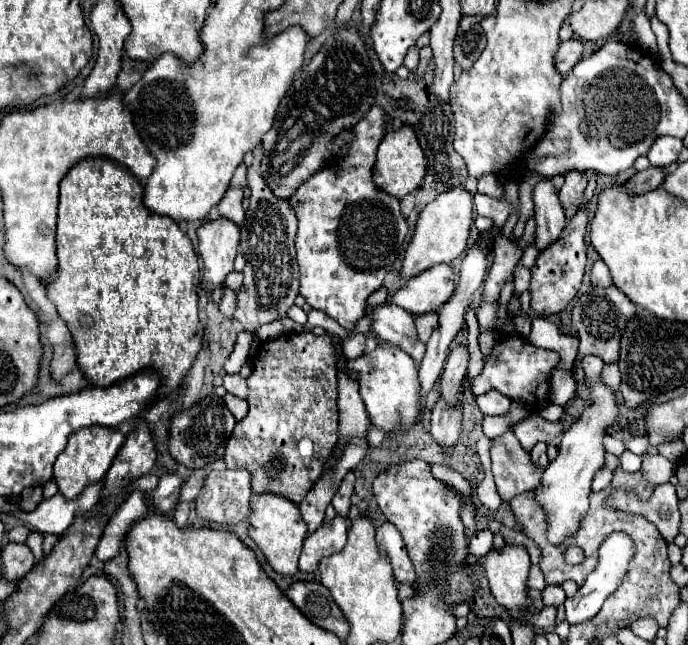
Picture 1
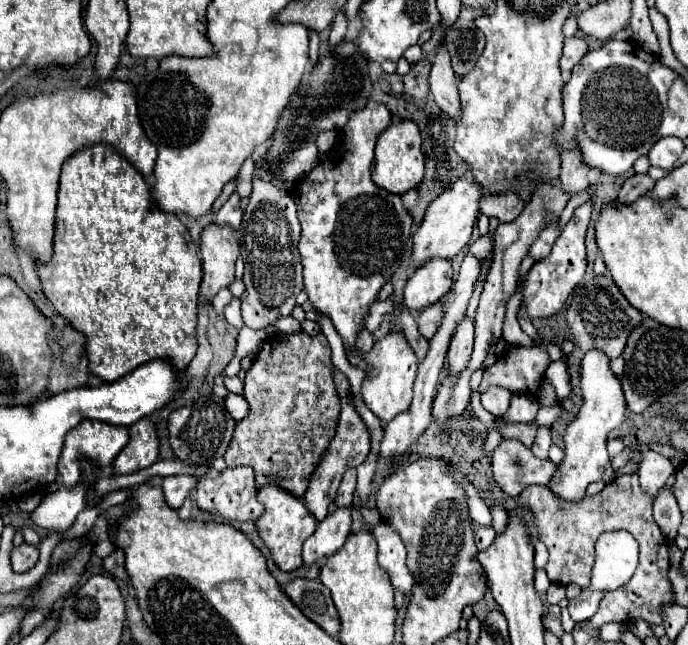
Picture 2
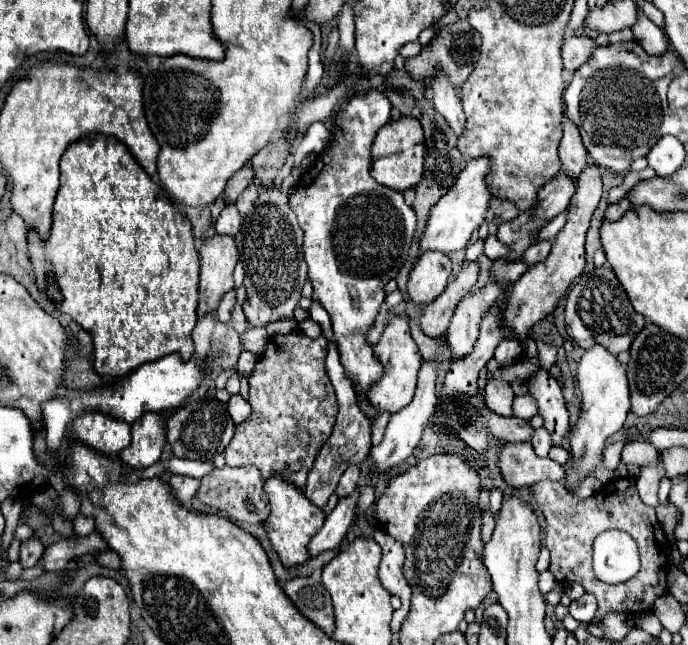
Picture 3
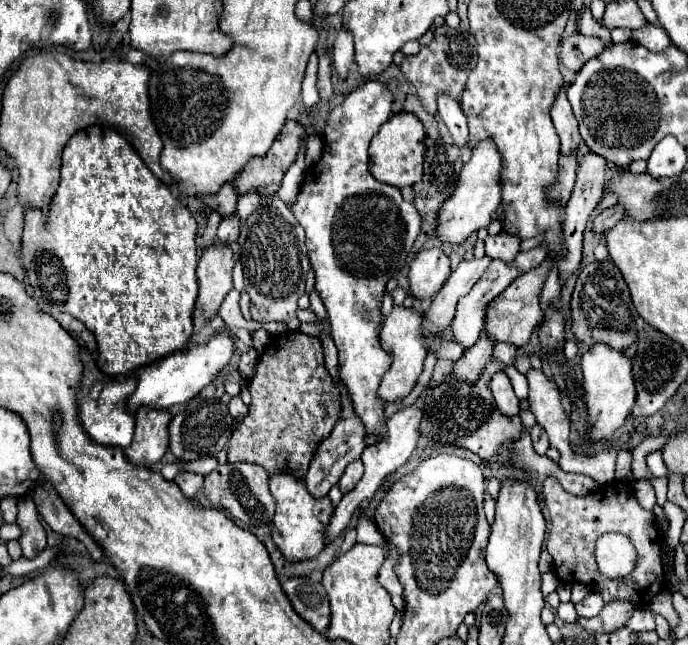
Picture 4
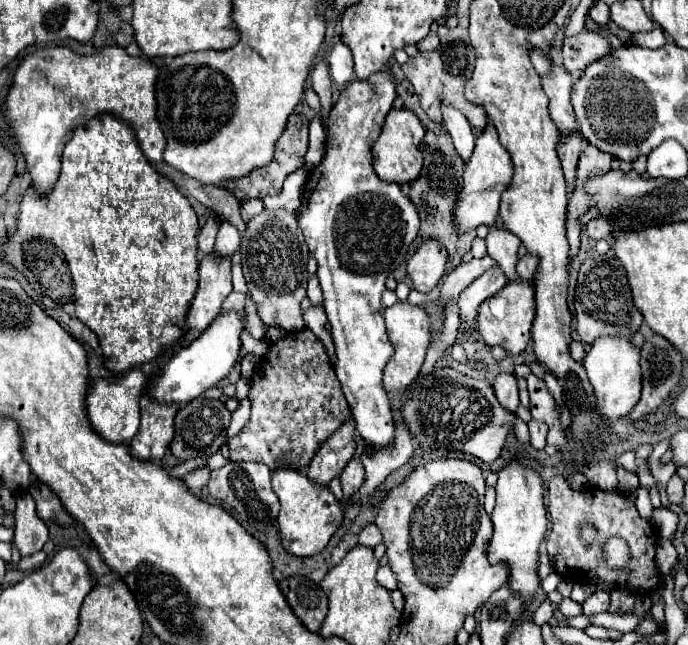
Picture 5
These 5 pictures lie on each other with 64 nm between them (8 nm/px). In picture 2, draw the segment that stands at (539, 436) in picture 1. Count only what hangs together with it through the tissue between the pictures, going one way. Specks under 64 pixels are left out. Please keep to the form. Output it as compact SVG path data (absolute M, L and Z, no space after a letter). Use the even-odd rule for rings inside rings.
M526 422L526 424L504 424L500 428L502 436L504 438L516 438L520 440L524 446L532 446L534 438L536 438L536 430L538 430L538 424L536 422Z

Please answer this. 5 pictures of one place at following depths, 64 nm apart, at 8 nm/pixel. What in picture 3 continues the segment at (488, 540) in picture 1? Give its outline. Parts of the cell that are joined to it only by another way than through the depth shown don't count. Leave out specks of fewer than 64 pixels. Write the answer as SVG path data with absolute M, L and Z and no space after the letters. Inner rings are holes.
M486 510L484 518L482 518L482 542L484 544L488 538L492 538L492 532L494 532L494 518L492 518L492 512Z

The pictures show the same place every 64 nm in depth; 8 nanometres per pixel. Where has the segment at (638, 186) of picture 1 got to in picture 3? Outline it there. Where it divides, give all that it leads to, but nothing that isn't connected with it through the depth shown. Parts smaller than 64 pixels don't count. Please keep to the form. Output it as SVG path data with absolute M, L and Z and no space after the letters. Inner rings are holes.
M624 196L622 200L618 200L618 202L614 202L614 204L608 206L608 210L606 210L606 214L604 214L604 220L610 220L610 222L618 220L630 206L632 206L632 204L630 204L628 196Z

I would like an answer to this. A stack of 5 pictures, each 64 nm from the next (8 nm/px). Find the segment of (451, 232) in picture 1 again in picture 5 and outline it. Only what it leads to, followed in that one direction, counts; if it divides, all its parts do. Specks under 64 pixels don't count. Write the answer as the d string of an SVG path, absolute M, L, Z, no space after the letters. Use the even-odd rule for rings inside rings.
M492 124L486 126L482 134L476 138L474 152L470 160L466 162L464 174L462 174L462 192L460 198L456 200L452 212L454 212L454 226L458 234L466 234L470 230L476 230L480 224L492 226L496 216L498 216L498 204L500 204L500 194L508 186L512 178L512 160L508 152L502 148L498 142L498 134L492 128Z

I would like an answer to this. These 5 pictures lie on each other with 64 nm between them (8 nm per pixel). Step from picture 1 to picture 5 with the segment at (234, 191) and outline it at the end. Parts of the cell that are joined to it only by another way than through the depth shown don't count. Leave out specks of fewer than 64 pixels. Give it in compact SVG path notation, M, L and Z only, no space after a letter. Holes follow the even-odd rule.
M222 222L220 230L218 230L218 236L216 236L214 254L230 258L238 248L240 248L240 232L238 232L238 228L234 224L230 224L230 222Z

